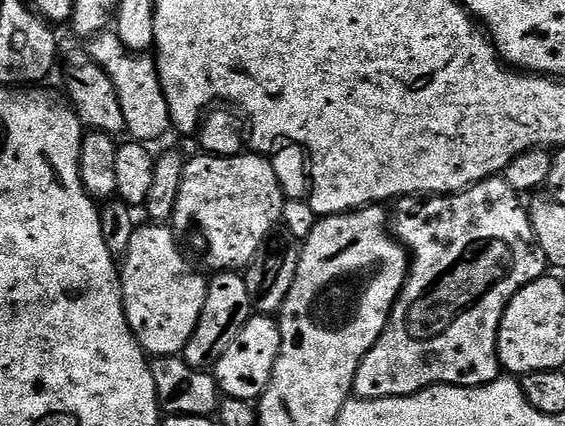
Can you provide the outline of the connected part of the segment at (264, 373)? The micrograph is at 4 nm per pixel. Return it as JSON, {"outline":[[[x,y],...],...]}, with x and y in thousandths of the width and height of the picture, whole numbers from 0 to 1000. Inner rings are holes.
{"outline":[[[446,739],[412,786],[412,805],[391,824],[391,843],[377,859],[377,883],[388,904],[395,932],[411,932],[421,941],[457,944],[476,908],[476,890],[483,880],[483,862],[490,852],[490,833],[497,824],[497,777],[492,751],[480,739]]]}

